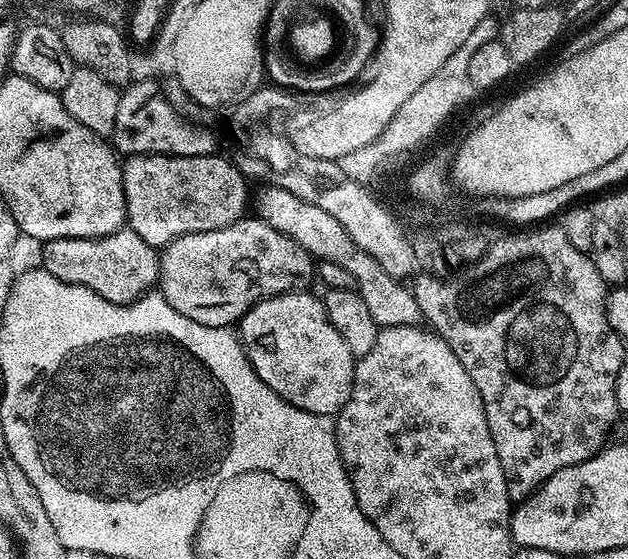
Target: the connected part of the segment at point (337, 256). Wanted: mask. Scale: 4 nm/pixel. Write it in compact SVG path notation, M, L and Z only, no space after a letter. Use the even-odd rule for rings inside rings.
M275 186L266 189L260 197L257 211L259 218L284 235L290 236L311 258L334 261L349 270L356 279L357 291L368 306L370 317L374 318L377 327L415 326L417 321L423 318L416 304L415 292L411 288L406 289L401 280L396 280L386 273L376 258L358 246L340 221L335 220L321 206L302 201L288 190Z

